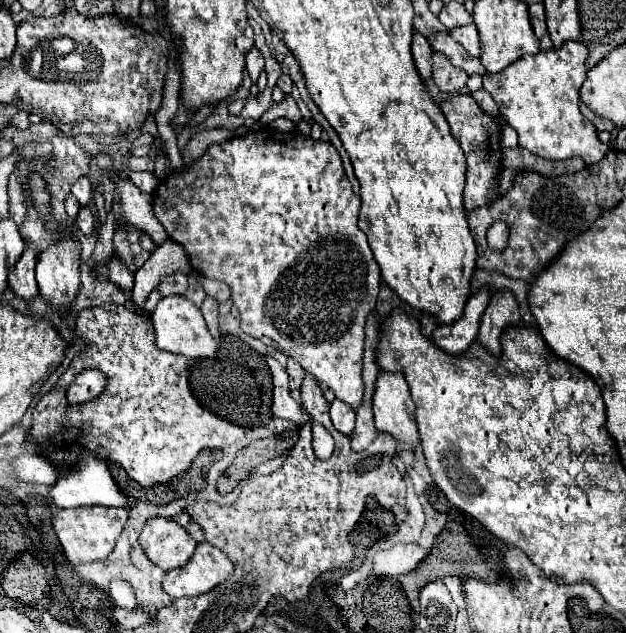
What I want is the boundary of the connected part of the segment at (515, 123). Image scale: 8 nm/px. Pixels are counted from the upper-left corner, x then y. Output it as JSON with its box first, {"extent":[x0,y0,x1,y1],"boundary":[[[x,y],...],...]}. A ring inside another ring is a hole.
{"extent":[484,40,610,164],"boundary":[[[570,40],[560,48],[550,48],[546,52],[524,55],[498,74],[484,74],[484,90],[492,94],[494,102],[500,108],[500,116],[518,132],[518,144],[522,148],[546,160],[566,160],[572,156],[580,156],[584,158],[586,164],[596,164],[606,156],[610,144],[602,144],[598,140],[594,126],[584,124],[584,116],[578,108],[578,90],[586,78],[586,66],[584,66],[586,56],[588,56],[586,46],[578,40]]]}

